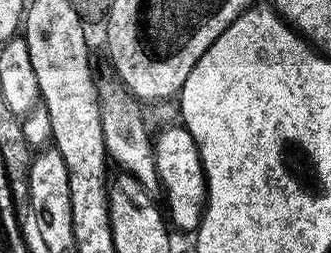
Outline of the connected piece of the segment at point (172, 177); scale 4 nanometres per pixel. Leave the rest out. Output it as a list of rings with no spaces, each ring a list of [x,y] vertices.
[[[181,124],[164,127],[158,135],[157,133],[153,135],[152,141],[154,144],[154,167],[158,173],[161,197],[166,197],[164,210],[168,215],[169,225],[175,231],[197,231],[206,207],[206,177],[200,160],[200,152],[196,148],[192,136],[186,131],[186,127]]]

